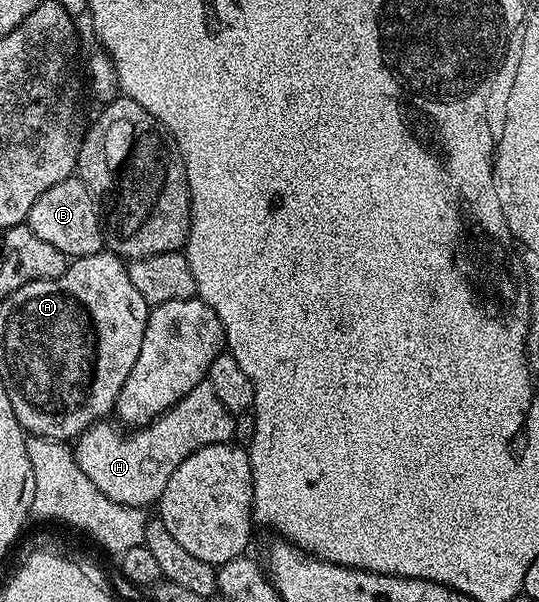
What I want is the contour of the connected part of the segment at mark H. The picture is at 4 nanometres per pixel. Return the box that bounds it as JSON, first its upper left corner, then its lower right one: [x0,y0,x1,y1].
[72,381,234,509]

